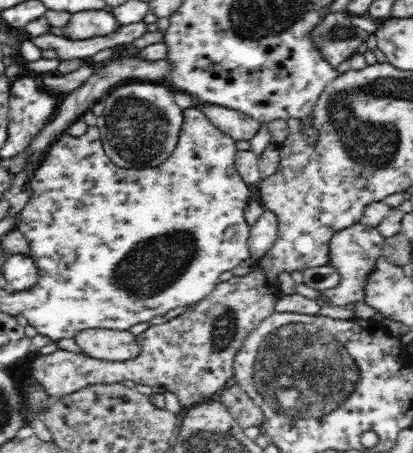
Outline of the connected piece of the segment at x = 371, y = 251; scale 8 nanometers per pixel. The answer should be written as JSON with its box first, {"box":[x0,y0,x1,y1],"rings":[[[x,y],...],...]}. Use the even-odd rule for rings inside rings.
{"box":[314,222,385,307],"rings":[[[362,222],[333,234],[329,244],[329,265],[333,266],[339,274],[339,283],[334,288],[325,288],[320,291],[319,295],[314,298],[315,303],[320,307],[325,306],[326,303],[322,297],[327,297],[330,304],[337,306],[345,306],[356,300],[363,300],[363,286],[366,277],[374,268],[377,258],[383,256],[382,247],[385,239],[377,227],[369,227]]]}

